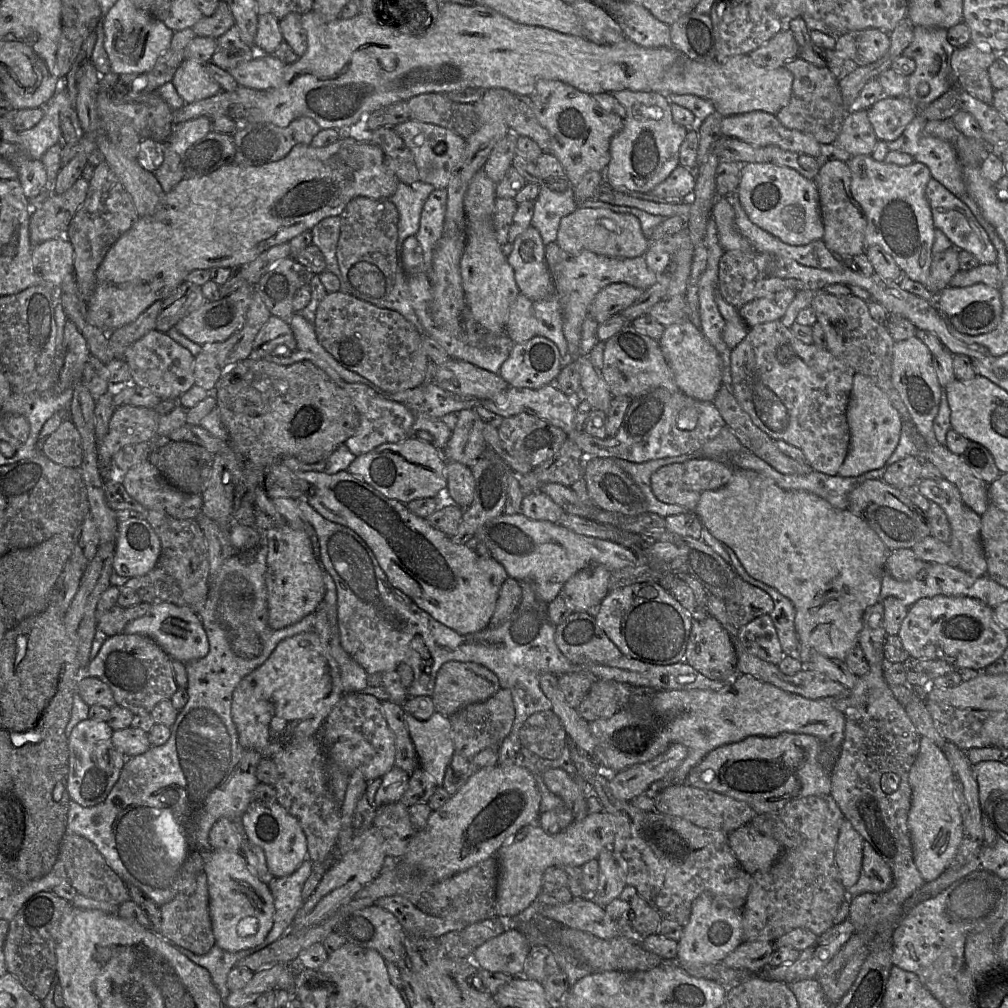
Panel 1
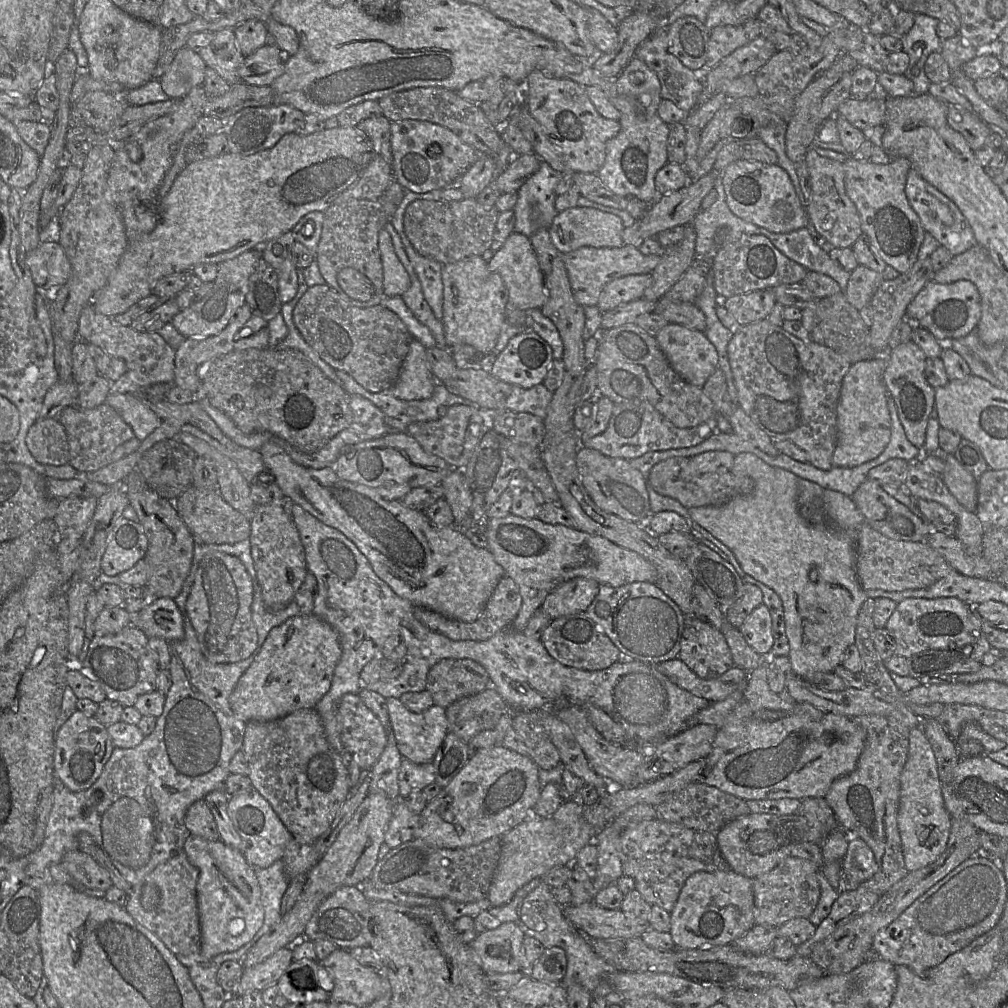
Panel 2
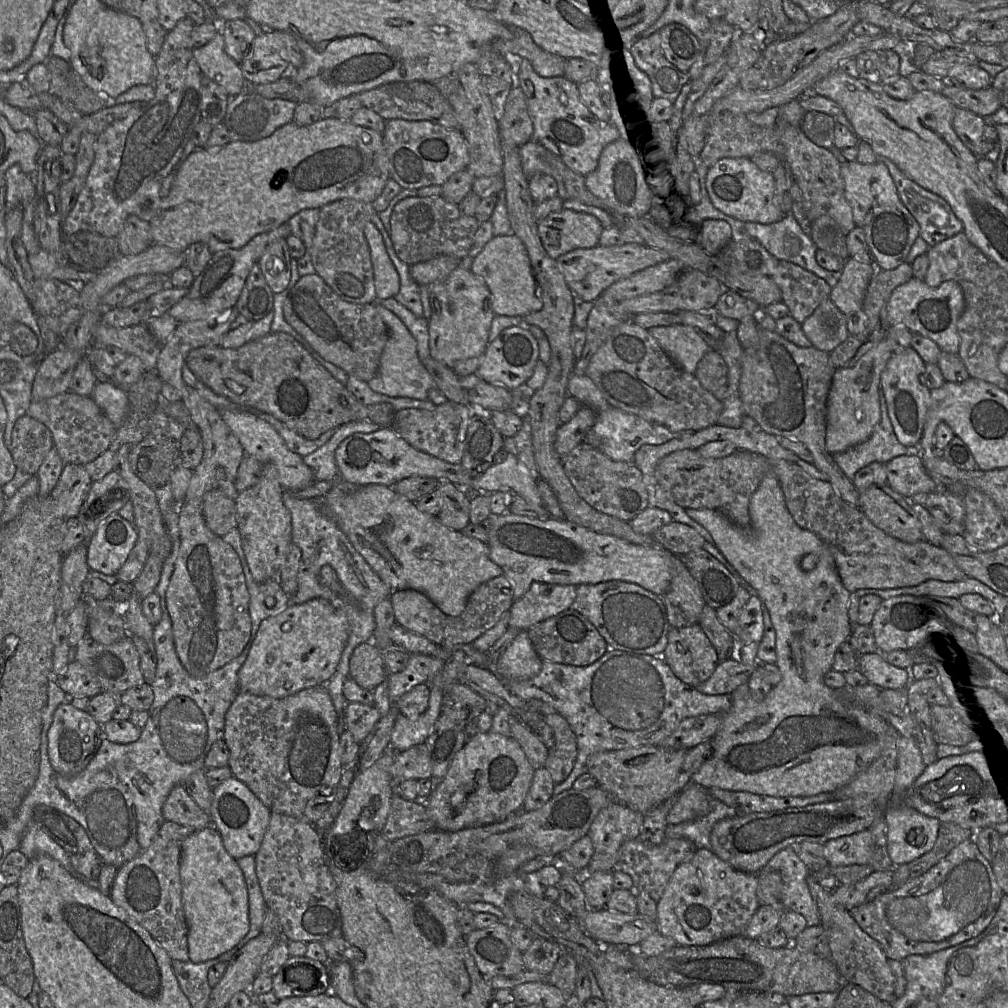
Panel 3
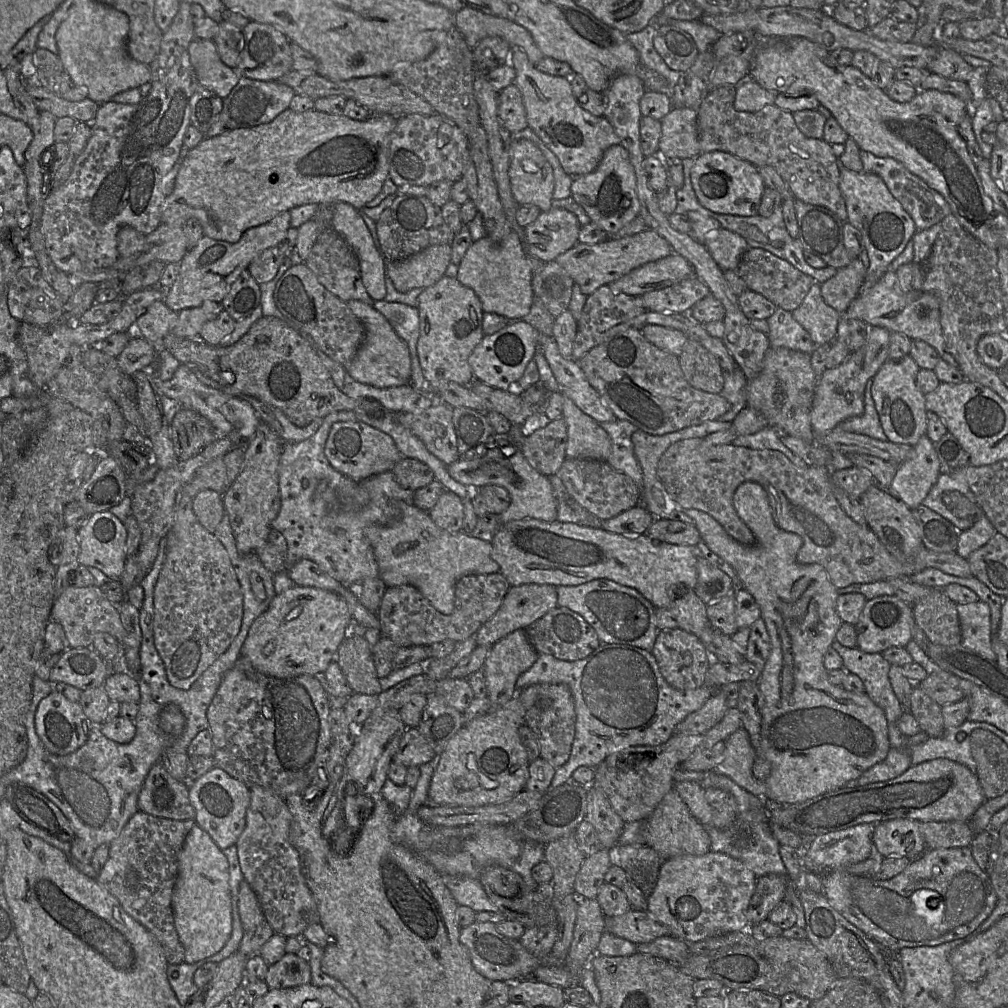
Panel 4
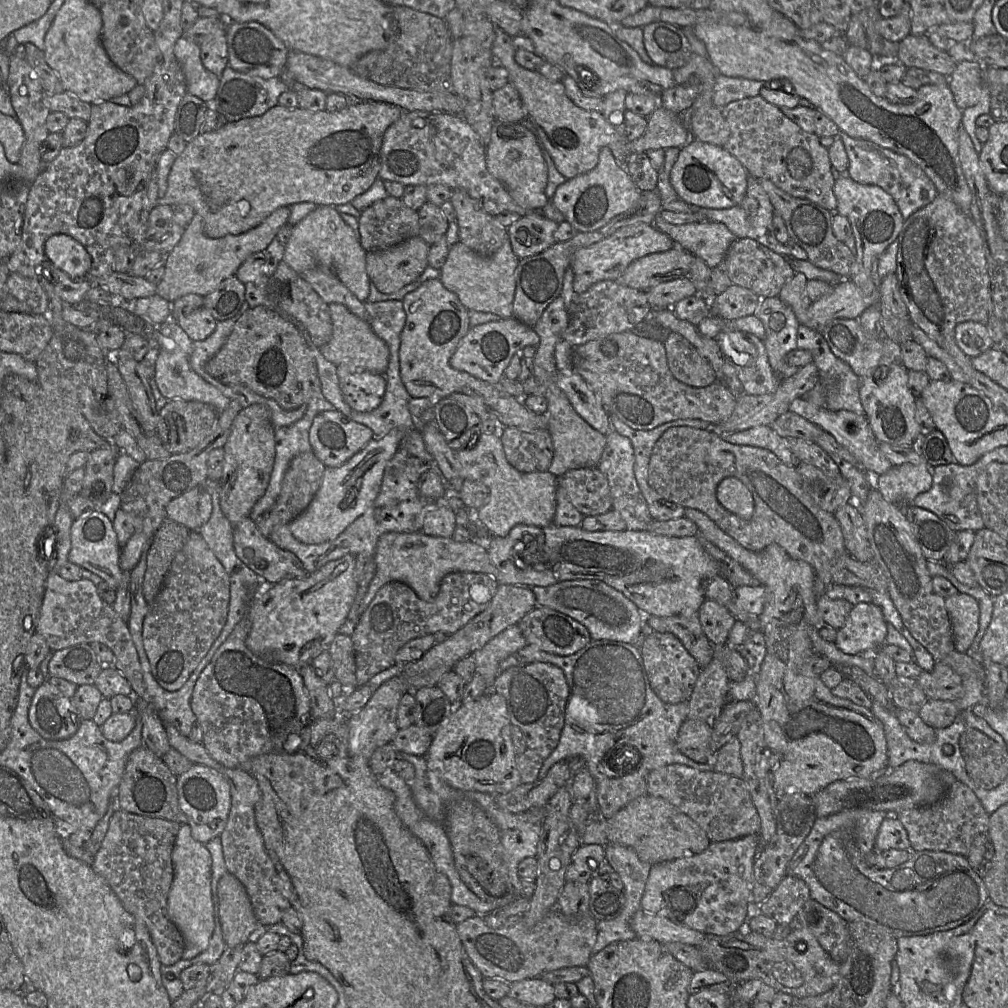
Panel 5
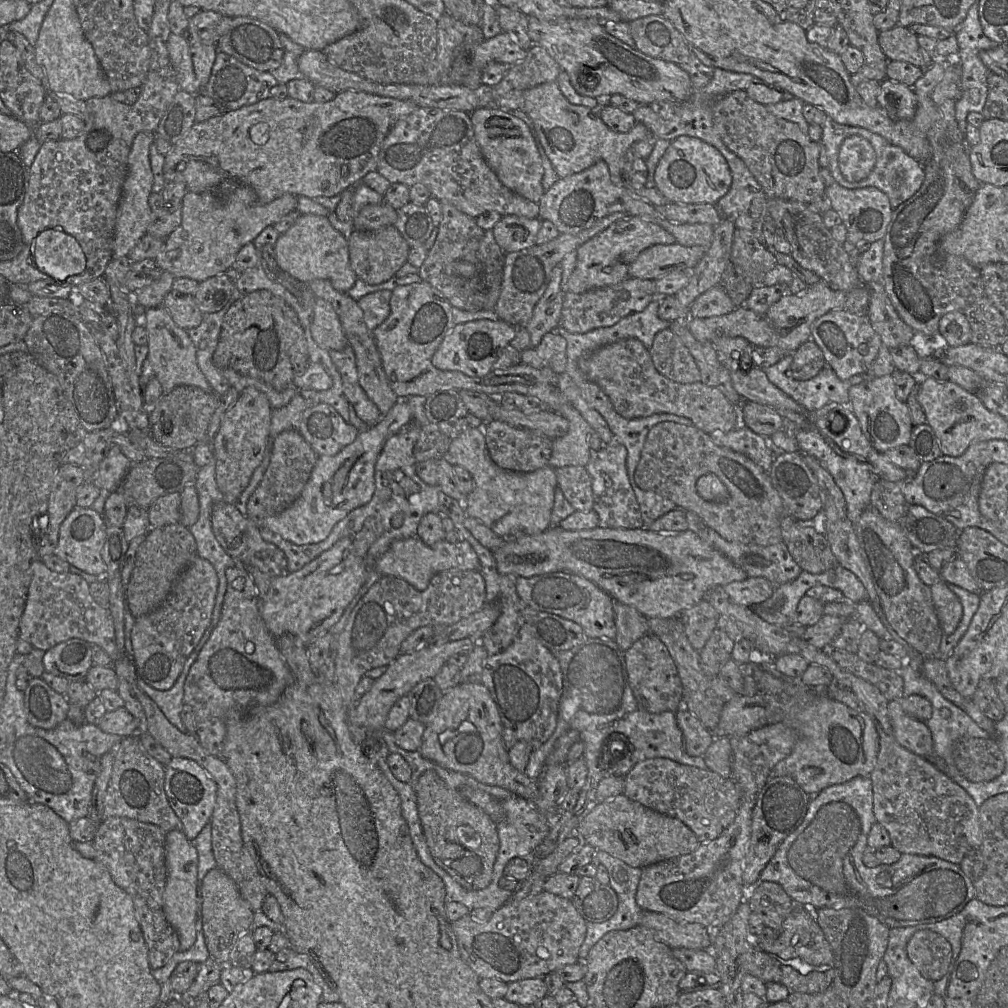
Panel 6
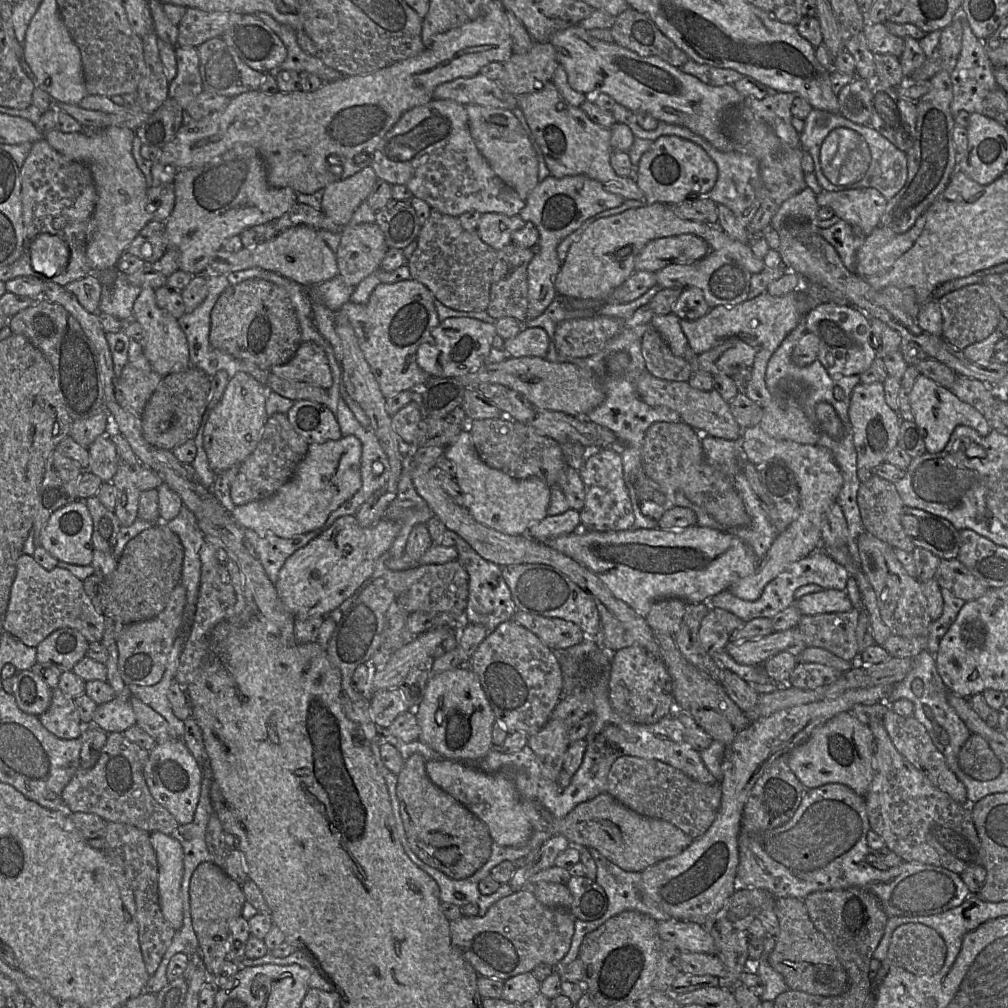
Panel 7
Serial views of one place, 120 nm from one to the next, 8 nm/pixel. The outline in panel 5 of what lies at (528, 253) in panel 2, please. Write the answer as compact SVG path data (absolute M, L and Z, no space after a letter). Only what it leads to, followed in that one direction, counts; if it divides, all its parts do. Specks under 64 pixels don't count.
M509 240L491 256L481 256L458 241L450 247L445 263L438 271L438 278L446 289L457 295L467 310L493 313L502 319L513 318L514 273L518 261Z

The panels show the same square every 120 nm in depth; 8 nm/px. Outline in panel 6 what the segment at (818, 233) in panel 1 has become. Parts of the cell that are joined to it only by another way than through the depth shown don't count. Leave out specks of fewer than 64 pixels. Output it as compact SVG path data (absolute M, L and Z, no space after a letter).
M687 135L671 141L654 173L654 187L670 203L715 205L728 193L731 183L731 170L721 152L703 140Z

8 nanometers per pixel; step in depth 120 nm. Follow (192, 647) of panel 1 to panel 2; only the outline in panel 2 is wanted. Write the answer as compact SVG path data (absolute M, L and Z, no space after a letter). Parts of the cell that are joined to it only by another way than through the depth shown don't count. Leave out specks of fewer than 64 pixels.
M161 597L132 618L132 626L148 638L161 638L168 642L182 640L185 636L184 616L175 600Z

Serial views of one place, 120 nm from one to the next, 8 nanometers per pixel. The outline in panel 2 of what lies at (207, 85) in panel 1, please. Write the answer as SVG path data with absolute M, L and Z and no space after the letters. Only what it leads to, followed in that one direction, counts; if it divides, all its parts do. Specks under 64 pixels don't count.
M184 47L159 82L170 99L181 99L193 87L203 85L206 69L207 65L197 51Z

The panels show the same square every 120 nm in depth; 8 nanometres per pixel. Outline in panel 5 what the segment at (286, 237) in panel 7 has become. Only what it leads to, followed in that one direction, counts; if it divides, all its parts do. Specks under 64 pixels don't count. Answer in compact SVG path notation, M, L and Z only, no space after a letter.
M319 205L292 226L291 237L285 245L283 261L297 273L312 268L326 268L361 301L367 302L371 281L366 271L367 251L362 247L358 233L331 205Z

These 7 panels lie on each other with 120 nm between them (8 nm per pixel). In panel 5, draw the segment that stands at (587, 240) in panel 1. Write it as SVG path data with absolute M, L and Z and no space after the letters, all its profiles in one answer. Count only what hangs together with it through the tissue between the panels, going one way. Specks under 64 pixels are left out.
M542 213L522 216L507 228L514 254L521 259L547 250L557 242L554 233L558 225L559 223L548 219Z

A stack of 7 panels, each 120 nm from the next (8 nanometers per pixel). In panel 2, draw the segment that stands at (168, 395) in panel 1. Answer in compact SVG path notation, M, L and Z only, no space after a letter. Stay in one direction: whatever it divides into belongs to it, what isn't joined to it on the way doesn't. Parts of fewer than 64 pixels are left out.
M88 304L81 311L77 335L86 343L101 347L111 357L124 360L127 370L137 375L140 388L146 388L155 383L174 385L176 349L169 345L158 332L141 332L130 326L122 326Z

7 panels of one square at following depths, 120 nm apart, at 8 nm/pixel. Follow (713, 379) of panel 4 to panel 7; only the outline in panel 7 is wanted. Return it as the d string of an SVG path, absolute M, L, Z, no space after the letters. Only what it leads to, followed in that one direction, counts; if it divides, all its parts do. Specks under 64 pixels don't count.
M648 329L641 341L645 367L656 378L688 382L692 372L685 357L675 356L655 329Z

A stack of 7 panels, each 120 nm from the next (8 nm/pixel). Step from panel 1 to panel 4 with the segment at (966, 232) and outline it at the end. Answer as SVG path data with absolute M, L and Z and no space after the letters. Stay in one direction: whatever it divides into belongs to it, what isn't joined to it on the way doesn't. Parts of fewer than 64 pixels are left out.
M864 150L860 151L860 158L863 171L876 174L883 179L891 194L914 220L917 231L929 229L952 213L949 204L939 192L929 187L926 182L894 158L878 157Z

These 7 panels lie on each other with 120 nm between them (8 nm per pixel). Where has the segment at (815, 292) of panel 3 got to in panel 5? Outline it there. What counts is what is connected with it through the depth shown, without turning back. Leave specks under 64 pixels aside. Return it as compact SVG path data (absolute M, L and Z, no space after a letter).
M751 238L736 239L726 255L726 268L732 285L747 288L760 297L779 296L782 287L798 273L779 254Z

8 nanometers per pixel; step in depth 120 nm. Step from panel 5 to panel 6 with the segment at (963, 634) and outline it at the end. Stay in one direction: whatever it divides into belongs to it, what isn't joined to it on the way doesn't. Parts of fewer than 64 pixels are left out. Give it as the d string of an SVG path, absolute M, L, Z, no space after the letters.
M943 580L930 586L930 590L943 635L951 635L957 629L963 616L960 599Z

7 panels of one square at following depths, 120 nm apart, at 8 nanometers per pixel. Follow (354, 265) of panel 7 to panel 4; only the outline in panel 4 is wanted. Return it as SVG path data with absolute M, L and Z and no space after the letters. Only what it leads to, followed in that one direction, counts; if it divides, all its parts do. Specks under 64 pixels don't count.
M429 246L403 260L386 262L386 276L398 292L427 288L446 275L451 264L451 246Z

